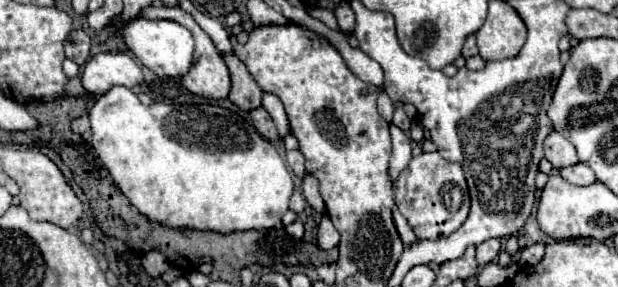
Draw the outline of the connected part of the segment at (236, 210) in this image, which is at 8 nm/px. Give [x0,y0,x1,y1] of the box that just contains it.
[90,86,294,234]

